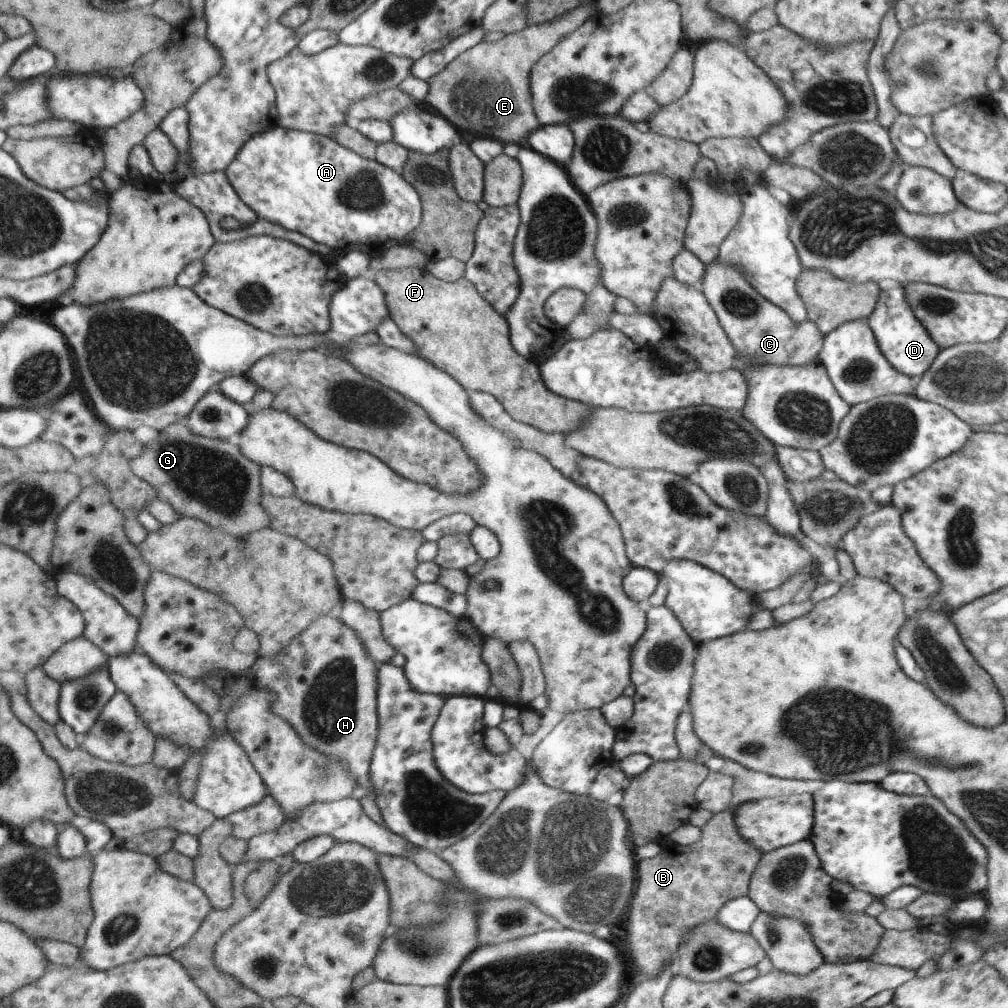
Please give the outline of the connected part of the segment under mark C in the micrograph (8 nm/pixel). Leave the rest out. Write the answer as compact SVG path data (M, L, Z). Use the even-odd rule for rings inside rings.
M712 261L705 265L700 290L731 340L736 357L749 359L758 367L808 367L821 364L824 336L816 323L809 318L794 320L784 309L756 292L740 268Z

